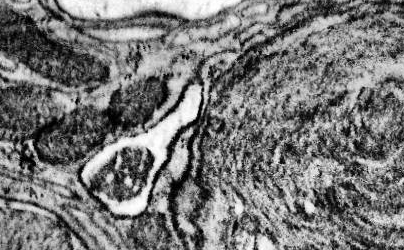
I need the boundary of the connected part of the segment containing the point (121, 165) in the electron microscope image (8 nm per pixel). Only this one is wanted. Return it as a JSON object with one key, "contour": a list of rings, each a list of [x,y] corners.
{"contour":[[[191,83],[179,101],[179,105],[163,117],[151,129],[133,135],[133,137],[119,137],[115,143],[103,145],[81,169],[81,181],[85,187],[97,197],[105,209],[119,217],[139,217],[145,213],[151,201],[151,191],[157,175],[165,167],[171,155],[171,147],[175,145],[181,131],[195,125],[199,121],[201,109],[201,85]]]}

